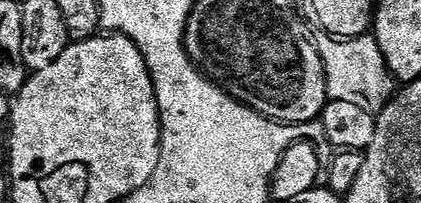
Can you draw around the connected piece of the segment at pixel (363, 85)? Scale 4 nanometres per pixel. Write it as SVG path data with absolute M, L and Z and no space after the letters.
M366 34L356 38L338 38L318 35L315 40L321 61L325 67L325 83L330 97L343 102L363 104L377 114L395 95L395 77L377 45L377 37Z

